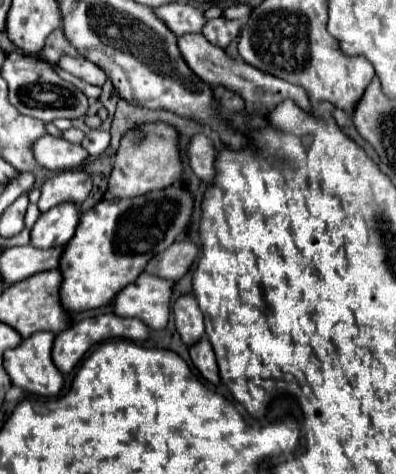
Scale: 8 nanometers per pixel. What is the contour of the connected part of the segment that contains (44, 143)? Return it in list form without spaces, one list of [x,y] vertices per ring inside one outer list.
[[[42,136],[34,144],[34,156],[40,166],[62,172],[62,170],[80,168],[90,154],[86,154],[86,148],[80,144],[72,144],[64,138]]]

